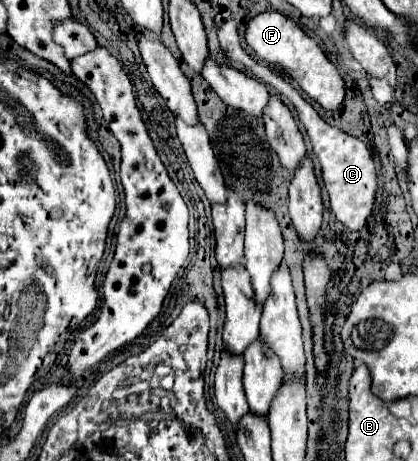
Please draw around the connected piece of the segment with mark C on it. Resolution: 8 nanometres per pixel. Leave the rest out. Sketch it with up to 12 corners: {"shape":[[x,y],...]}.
{"shape":[[237,23],[221,49],[287,97],[323,167],[331,211],[361,231],[377,173],[363,141],[325,123],[309,101],[243,49]]}

